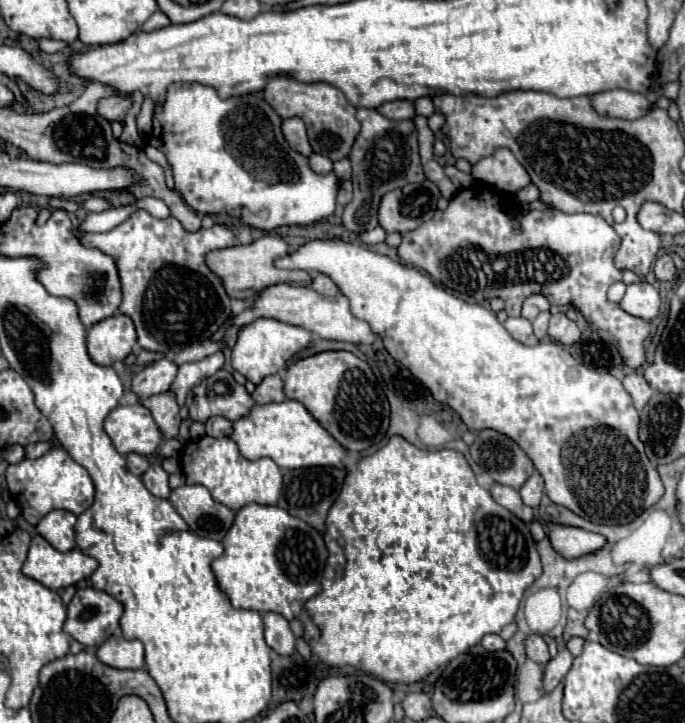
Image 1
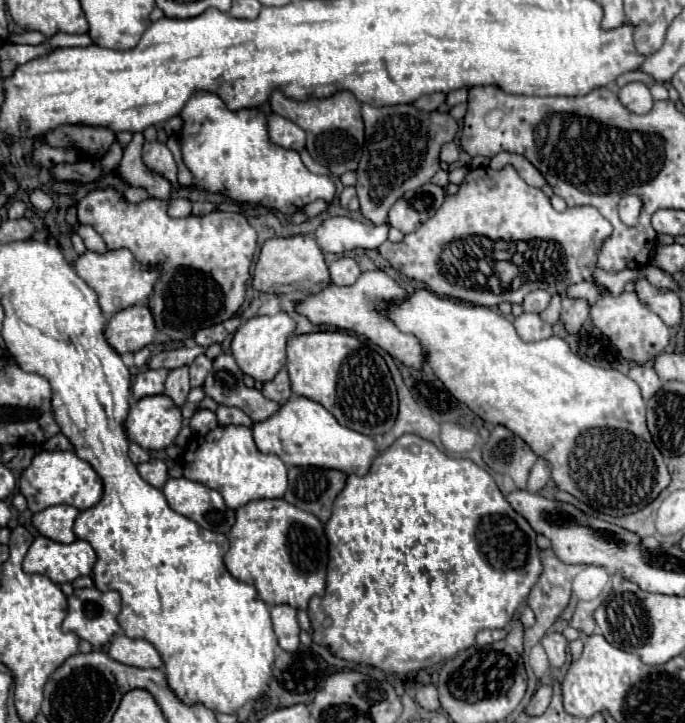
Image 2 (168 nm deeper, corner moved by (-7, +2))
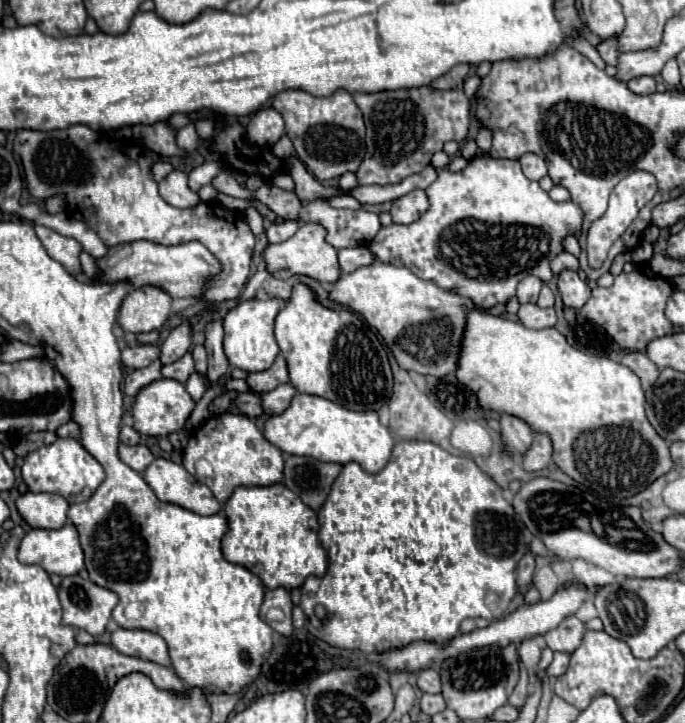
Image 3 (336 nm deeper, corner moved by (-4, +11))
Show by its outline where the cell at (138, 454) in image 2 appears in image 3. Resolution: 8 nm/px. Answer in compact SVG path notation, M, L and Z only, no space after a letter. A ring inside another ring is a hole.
M122 426L120 442L128 444L128 446L136 446L136 444L140 444L140 434L134 428L130 428L130 426Z

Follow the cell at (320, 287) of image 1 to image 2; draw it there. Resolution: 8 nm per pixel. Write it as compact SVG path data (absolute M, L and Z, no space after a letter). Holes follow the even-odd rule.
M341 257L341 259L335 259L331 265L329 265L329 271L331 271L331 281L335 285L353 285L361 273L359 269L359 263L351 257Z

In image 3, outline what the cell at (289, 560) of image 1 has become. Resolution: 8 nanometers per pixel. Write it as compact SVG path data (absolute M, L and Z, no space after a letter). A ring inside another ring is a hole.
M284 484L274 486L256 486L246 488L240 486L234 490L230 500L226 502L226 518L228 518L228 532L222 538L222 554L228 562L240 564L254 572L268 590L286 588L288 592L300 588L308 576L324 576L326 572L326 550L320 546L318 540L318 518L316 512L310 510L294 492L290 492Z

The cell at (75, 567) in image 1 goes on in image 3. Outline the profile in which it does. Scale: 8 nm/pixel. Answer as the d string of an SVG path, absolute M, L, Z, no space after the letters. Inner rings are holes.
M66 524L60 530L30 530L20 544L18 560L22 564L38 564L48 574L78 574L84 568L78 530L74 524Z

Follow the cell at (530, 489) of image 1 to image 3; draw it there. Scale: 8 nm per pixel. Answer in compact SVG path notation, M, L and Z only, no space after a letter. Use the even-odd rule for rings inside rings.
M534 434L534 442L530 450L522 456L522 468L526 472L538 472L544 470L552 456L552 444L546 434Z

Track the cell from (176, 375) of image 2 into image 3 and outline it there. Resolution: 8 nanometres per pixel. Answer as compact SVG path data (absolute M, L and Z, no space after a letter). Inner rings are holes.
M182 324L178 328L174 328L170 332L170 336L164 340L162 344L162 356L160 356L160 362L166 366L166 364L172 364L176 360L180 360L192 346L192 334L190 334L190 326L188 324Z

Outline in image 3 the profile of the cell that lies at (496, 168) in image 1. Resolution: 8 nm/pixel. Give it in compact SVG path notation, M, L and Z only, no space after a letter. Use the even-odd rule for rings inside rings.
M528 152L528 154L520 156L518 162L520 162L520 166L522 166L522 172L524 172L530 180L540 180L542 176L548 174L546 162L544 162L540 156L536 156L536 154L530 154L530 152Z

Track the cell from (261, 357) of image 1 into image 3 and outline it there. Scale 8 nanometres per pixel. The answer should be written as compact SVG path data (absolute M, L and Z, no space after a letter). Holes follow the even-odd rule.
M276 298L268 300L246 300L240 302L234 310L230 310L224 318L224 352L230 360L232 368L240 368L246 372L262 372L268 370L276 356L280 354L280 348L274 338L274 322L278 312L282 310L282 304Z

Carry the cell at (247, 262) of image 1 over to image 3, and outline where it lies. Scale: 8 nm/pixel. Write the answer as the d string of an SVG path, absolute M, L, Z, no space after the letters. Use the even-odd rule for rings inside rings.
M302 224L298 232L280 242L280 244L268 244L262 252L262 260L266 264L266 270L276 276L276 278L288 278L288 276L308 276L314 278L322 284L332 284L340 276L338 268L338 258L336 258L336 248L332 248L326 240L326 230L320 224Z

